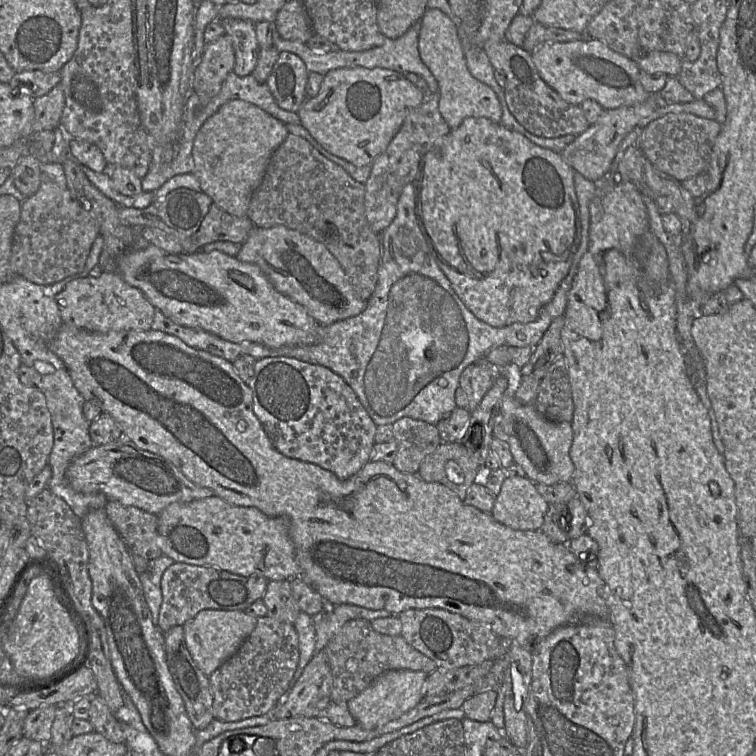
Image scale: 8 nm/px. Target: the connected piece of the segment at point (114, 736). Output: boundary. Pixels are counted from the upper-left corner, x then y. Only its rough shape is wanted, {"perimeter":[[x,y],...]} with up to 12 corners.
{"perimeter":[[98,694],[90,697],[94,732],[125,743],[119,721]]}

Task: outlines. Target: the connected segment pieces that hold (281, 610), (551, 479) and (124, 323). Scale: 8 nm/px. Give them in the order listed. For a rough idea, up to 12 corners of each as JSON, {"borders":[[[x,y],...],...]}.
{"borders":[[[268,580],[262,600],[271,618],[294,624],[300,609],[290,581]],[[513,396],[501,403],[520,472],[571,483],[571,422],[554,422]],[[117,272],[70,281],[62,324],[147,331],[155,308]]]}

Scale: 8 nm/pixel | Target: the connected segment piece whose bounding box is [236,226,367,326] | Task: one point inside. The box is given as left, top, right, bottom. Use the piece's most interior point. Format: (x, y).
(299, 267)

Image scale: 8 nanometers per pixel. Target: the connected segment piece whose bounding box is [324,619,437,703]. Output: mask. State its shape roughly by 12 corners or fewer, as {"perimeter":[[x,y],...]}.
{"perimeter":[[345,623],[324,648],[331,702],[348,702],[388,670],[431,674],[401,635]]}

